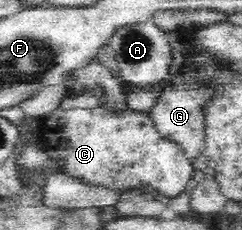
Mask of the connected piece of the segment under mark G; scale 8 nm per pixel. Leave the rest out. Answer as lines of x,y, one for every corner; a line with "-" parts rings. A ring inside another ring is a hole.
181,71
179,75
165,88
163,95
158,98
158,102
148,111
149,115
156,123
156,129
168,140
173,140
179,144
189,156
191,161
198,158
198,154
205,152
204,148
204,113
200,106
206,104
210,93
206,89
198,89
192,75

